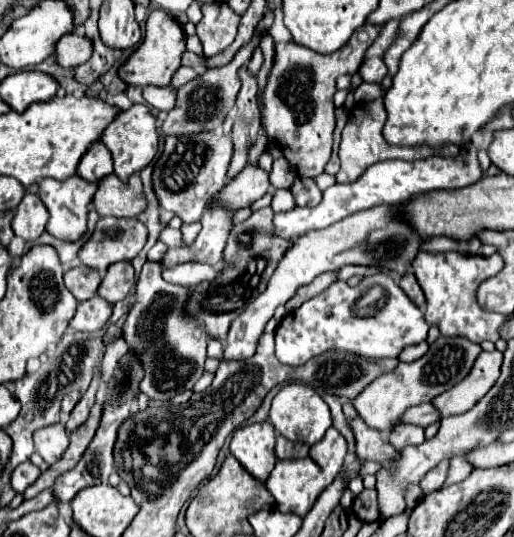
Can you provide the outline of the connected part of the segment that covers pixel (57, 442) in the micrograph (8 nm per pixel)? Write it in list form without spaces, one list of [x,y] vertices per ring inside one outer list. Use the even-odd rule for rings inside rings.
[[[55,424],[55,426],[47,426],[43,430],[37,430],[33,440],[35,440],[35,450],[41,454],[41,458],[49,466],[55,464],[69,446],[69,436],[67,436],[63,424]]]

